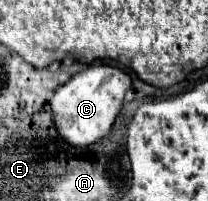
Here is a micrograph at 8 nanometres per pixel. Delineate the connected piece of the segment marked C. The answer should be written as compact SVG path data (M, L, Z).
M89 65L75 73L65 85L61 85L49 101L53 123L59 135L73 147L87 147L111 131L111 125L121 109L123 95L131 87L127 73L113 65Z

